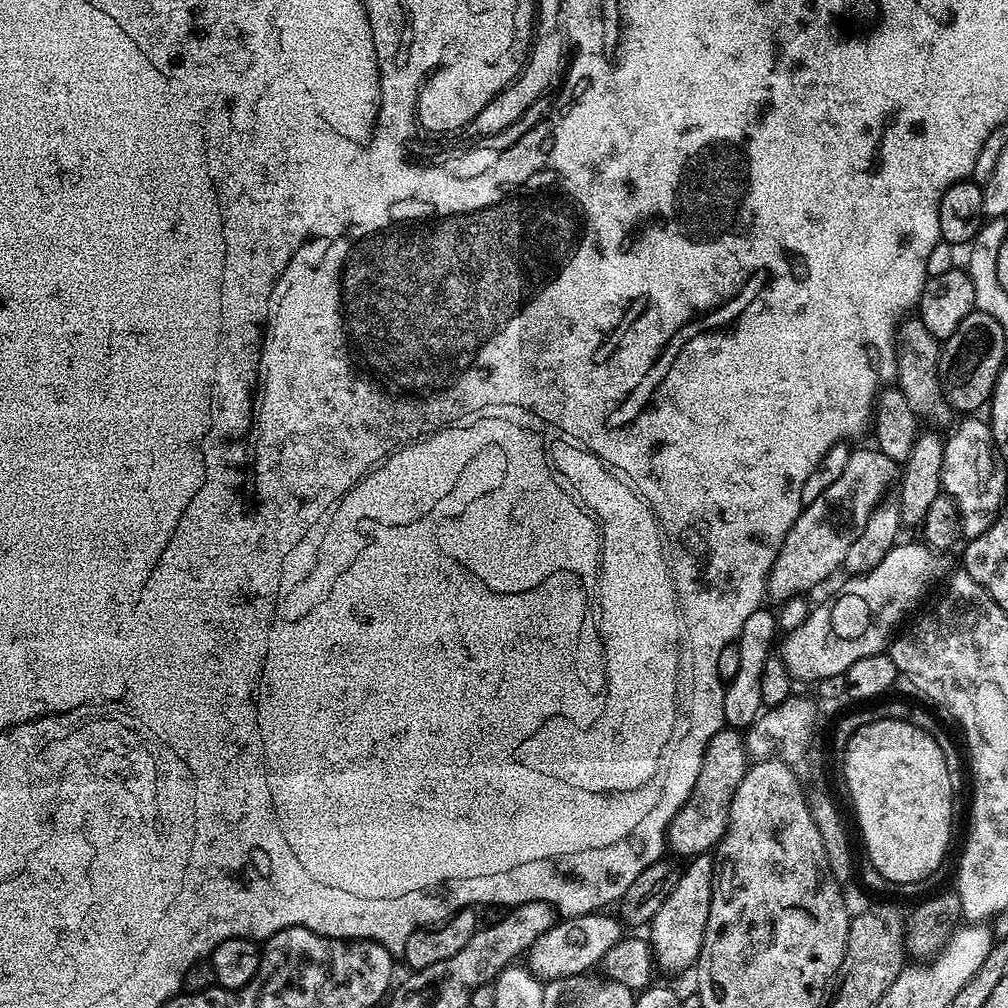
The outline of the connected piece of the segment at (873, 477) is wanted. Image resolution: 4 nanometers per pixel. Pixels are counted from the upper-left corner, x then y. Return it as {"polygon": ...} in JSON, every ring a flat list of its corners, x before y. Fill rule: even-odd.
{"polygon":[[875,447,855,449,852,452,850,462,846,462,846,470,842,470,840,477,834,481,834,486,826,490,826,494,818,494,814,502,804,505,800,511,800,517,790,526,790,534,786,536,786,542,782,544,782,550,770,574,768,575,767,595,776,599,776,602,783,602,807,593,806,590,816,588,827,576,832,576,843,565,846,553,850,551,850,546,860,535,862,530,866,530,866,518,870,518,872,511,880,504,885,495,884,487,888,482,893,481,894,472,893,460,886,454,880,452]]}

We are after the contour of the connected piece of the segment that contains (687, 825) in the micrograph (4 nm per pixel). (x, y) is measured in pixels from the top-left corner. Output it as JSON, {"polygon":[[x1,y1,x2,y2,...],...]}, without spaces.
{"polygon":[[727,726,720,729,706,746,706,754,702,762,702,770,698,770,698,782,694,782,694,790,690,790,690,798,678,810,678,814,670,822,666,833,666,844,677,852,677,857,691,858,711,853,720,843,720,839,728,829,730,802,734,802,734,790,738,790,738,782,748,772,750,753,745,737,735,728]]}

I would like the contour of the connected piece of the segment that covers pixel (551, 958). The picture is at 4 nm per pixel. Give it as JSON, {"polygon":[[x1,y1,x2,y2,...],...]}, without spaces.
{"polygon":[[603,911,591,912,585,916,570,916,552,925,542,938,532,943,526,953,527,967,544,982,566,978,567,976,583,976,591,973,592,968,603,961,612,946,622,938,622,924,615,915,604,916]]}

